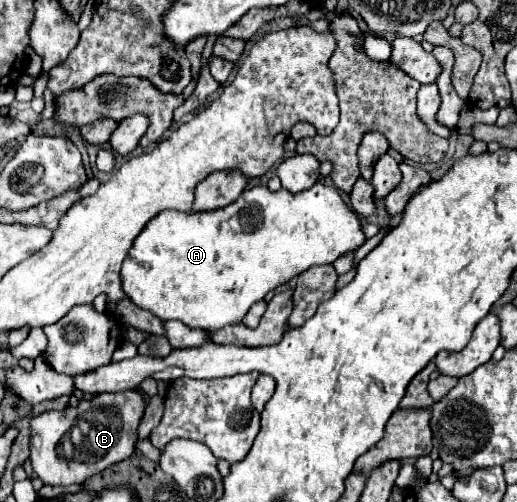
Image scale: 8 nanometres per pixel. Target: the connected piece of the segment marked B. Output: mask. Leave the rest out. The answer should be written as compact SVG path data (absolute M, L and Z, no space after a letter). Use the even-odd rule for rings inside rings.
M138 390L98 394L76 408L42 412L30 418L30 462L38 478L48 486L82 484L86 478L128 458L138 440L138 424L146 402ZM74 430L74 454L66 452L66 440Z

